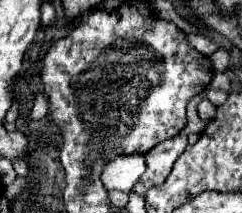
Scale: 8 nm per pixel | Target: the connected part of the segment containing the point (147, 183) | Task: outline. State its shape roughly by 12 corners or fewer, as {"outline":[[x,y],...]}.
{"outline":[[179,133],[145,153],[147,171],[133,191],[161,185],[187,147]]}

